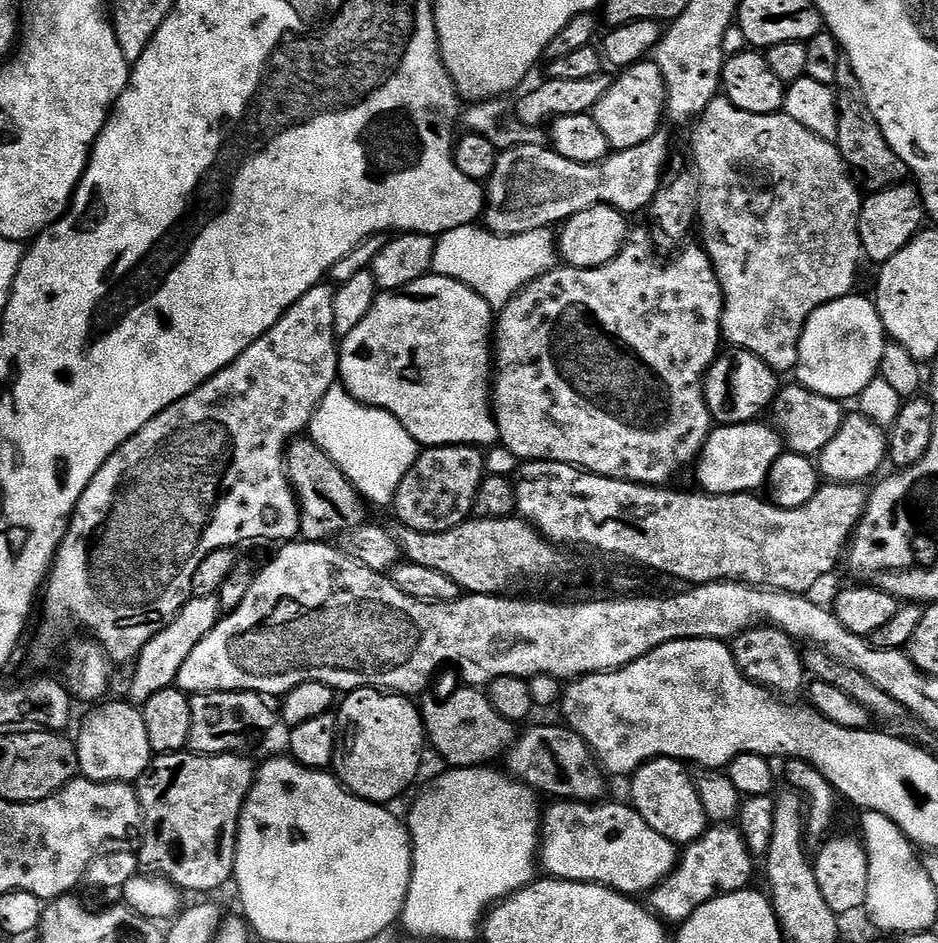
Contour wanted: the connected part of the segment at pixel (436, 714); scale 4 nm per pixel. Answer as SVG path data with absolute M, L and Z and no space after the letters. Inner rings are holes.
M459 687L454 689L449 696L442 697L441 700L428 700L422 704L424 735L427 743L430 745L431 751L433 748L445 760L445 765L453 768L479 768L491 765L507 753L508 747L512 745L518 735L517 725L511 720L502 718L502 714L498 714L498 710L494 710L494 706L490 706L487 695L479 687Z

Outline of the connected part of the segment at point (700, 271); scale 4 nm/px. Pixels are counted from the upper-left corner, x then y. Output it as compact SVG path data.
M633 227L629 231L627 239L620 247L620 252L613 260L593 268L567 266L551 268L536 280L531 280L510 298L508 304L499 309L494 320L494 383L490 388L490 403L500 431L499 443L504 444L505 450L510 455L517 456L517 461L562 462L572 464L575 468L583 468L585 472L609 476L615 480L664 486L671 481L668 479L675 472L682 471L688 463L691 465L704 449L708 434L714 427L704 397L704 376L722 348L720 330L720 318L724 313L722 286L718 282L712 263L699 243L685 243L675 255L665 259L668 261L663 264L660 261L663 260L661 253L652 245L651 235L643 227L641 228Z

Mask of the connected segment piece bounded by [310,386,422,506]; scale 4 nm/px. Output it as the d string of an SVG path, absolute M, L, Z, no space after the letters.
M333 386L312 416L310 439L346 474L365 501L391 505L399 484L420 455L421 445L386 410L359 404L342 386Z

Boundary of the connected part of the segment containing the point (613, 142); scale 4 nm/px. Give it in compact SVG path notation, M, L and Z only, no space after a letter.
M648 58L623 69L613 79L610 88L602 94L602 98L590 113L598 122L602 134L606 136L609 149L633 148L661 131L660 116L662 120L663 94L662 74L656 63Z

